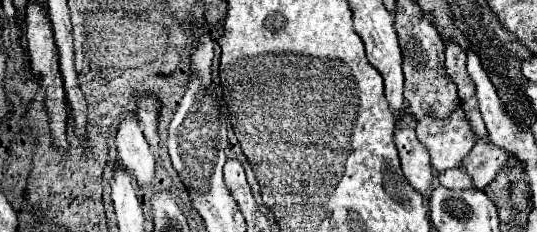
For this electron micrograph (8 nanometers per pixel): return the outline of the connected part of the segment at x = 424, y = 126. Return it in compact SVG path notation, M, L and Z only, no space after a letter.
M459 105L449 117L437 119L425 115L417 123L419 141L427 147L431 155L431 165L435 171L447 171L459 165L459 159L471 151L477 137L465 117L463 105Z

